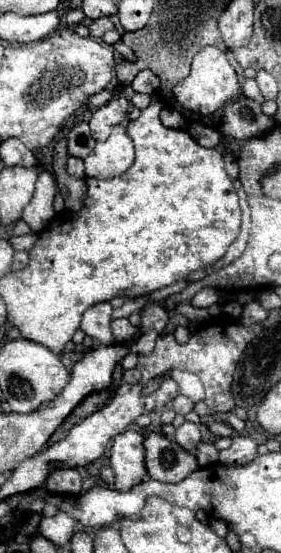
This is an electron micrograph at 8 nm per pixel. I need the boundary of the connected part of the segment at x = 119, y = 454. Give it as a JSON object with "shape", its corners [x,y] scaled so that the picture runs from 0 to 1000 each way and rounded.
{"shape":[[[459,776],[402,794],[388,841],[409,855],[409,884],[452,888],[516,870],[516,808],[509,787]]]}

